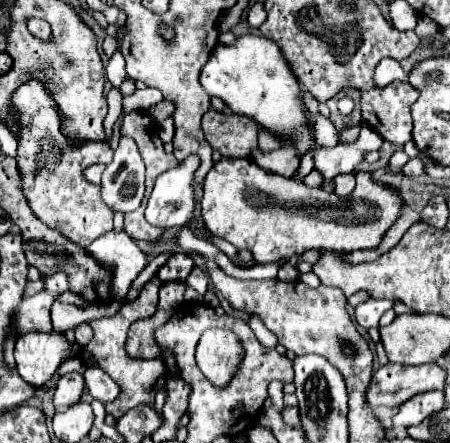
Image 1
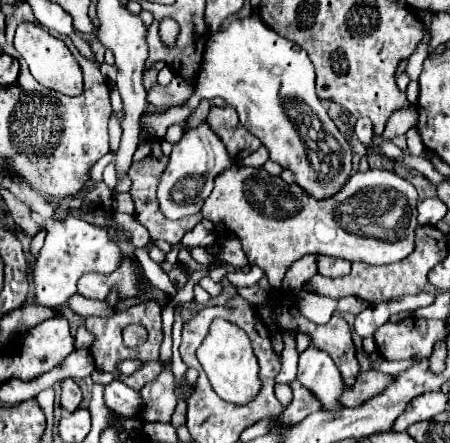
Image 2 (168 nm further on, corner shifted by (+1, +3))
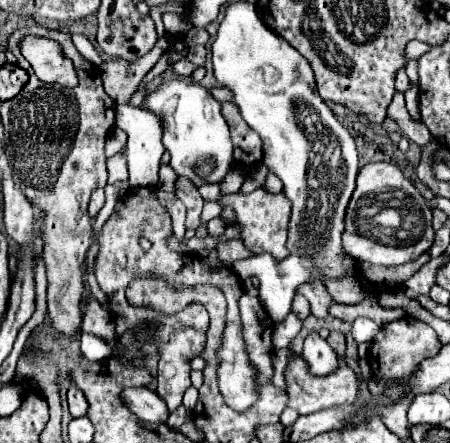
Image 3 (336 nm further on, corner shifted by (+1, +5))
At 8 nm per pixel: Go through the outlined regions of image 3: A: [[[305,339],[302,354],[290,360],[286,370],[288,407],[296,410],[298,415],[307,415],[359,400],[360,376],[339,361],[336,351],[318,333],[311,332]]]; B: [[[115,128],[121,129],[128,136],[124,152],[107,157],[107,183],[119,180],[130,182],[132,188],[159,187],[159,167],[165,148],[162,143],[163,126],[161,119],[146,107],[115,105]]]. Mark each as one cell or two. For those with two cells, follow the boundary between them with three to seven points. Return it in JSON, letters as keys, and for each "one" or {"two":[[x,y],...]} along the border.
{"A":{"two":[[302,355],[307,370],[315,376],[328,375],[341,363]]},"B":{"two":[[124,152],[127,166],[128,180]]}}

